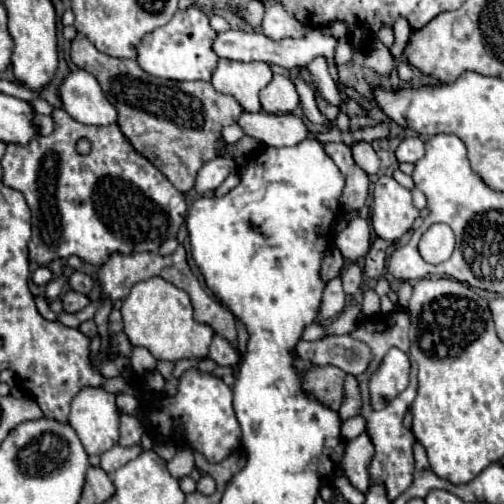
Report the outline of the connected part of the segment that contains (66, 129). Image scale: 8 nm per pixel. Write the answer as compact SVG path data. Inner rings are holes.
M63 109L53 111L55 131L47 137L35 137L27 145L7 145L7 151L1 159L3 165L3 183L15 191L21 191L31 215L33 215L33 235L29 241L29 257L47 265L53 259L63 259L77 255L89 265L103 265L113 253L157 253L159 245L165 239L177 235L179 227L185 221L187 205L181 191L177 191L169 179L143 155L139 155L129 139L121 133L117 125L93 127L77 123ZM87 137L93 145L89 155L79 155L75 151L75 141Z

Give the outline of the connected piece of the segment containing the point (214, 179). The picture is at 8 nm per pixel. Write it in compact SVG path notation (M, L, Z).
M215 157L215 159L207 161L207 163L199 169L199 173L197 173L195 191L203 195L203 193L207 193L207 191L217 189L231 171L237 171L237 165L235 165L233 159Z

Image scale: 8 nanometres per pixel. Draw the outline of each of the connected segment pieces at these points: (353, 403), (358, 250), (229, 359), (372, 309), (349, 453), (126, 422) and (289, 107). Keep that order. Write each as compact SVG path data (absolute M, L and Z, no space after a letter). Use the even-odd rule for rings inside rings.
M347 375L345 377L345 401L339 407L339 415L343 421L347 421L349 417L355 417L361 413L361 391L357 385L357 379Z
M355 217L335 239L337 249L349 261L359 261L371 249L371 229L365 217Z
M213 337L213 343L209 347L209 359L217 365L237 365L239 357L229 341L223 341L221 337Z
M365 291L363 293L363 305L361 305L365 317L373 317L379 313L379 295L375 291Z
M361 433L353 441L347 443L343 455L343 471L355 489L367 493L369 485L369 465L375 455L375 445L367 433Z
M119 411L119 445L123 445L123 447L137 445L141 435L143 435L143 427L141 427L139 419Z
M275 75L271 83L261 89L259 99L265 113L291 113L299 107L299 95L293 83L283 75Z

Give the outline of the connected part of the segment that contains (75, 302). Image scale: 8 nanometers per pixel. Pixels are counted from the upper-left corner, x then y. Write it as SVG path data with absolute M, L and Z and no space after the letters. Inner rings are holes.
M67 291L65 297L63 297L63 309L67 313L77 313L81 309L85 309L89 305L89 297L83 295L83 293L77 293L77 291Z

